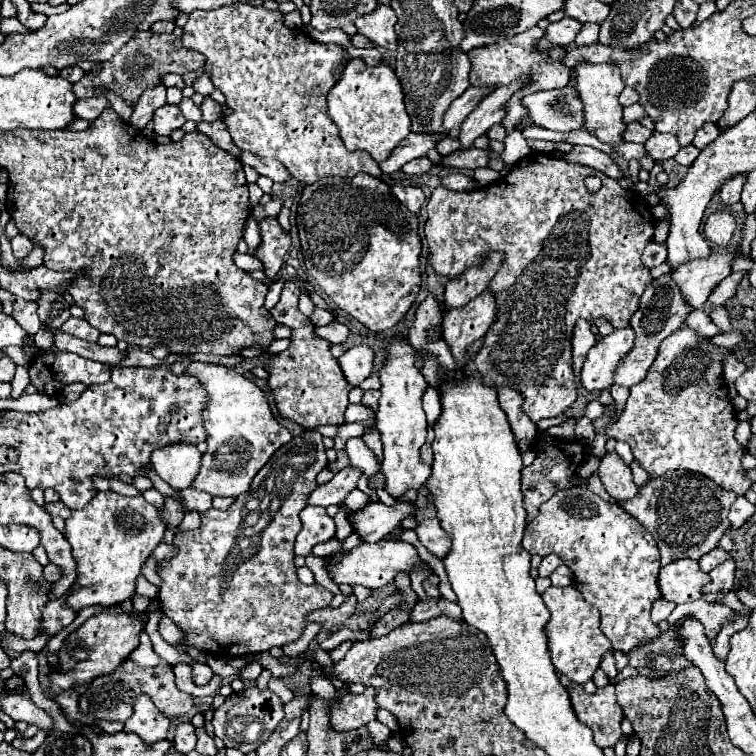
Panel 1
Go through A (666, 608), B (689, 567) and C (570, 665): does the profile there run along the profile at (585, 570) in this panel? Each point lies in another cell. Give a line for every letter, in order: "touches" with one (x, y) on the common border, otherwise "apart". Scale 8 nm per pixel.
A: touches (650, 612)
B: touches (657, 583)
C: touches (597, 610)

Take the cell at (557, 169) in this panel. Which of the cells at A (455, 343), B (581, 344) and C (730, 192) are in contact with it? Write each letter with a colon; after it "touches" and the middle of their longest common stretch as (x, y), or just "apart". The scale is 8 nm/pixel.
A: touches (495, 313)
B: touches (571, 340)
C: apart

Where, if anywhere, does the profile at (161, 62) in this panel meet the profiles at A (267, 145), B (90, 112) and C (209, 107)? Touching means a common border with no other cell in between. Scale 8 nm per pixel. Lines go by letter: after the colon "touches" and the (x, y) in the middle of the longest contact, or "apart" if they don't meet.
A: touches (193, 50)
B: touches (85, 97)
C: apart

